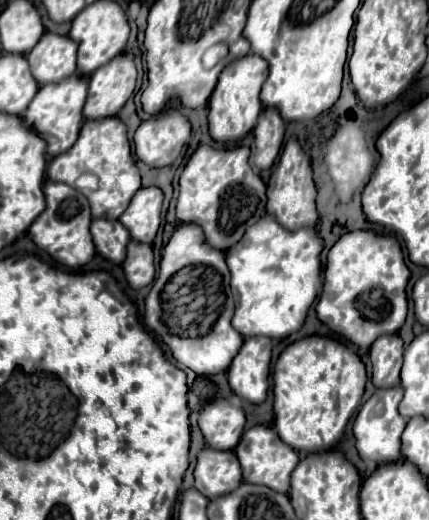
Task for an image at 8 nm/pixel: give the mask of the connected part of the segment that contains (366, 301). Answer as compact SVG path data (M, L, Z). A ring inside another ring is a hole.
M372 231L346 233L328 251L324 289L316 305L316 315L330 331L368 351L378 337L394 335L404 325L408 315L408 279L410 269L396 239Z

